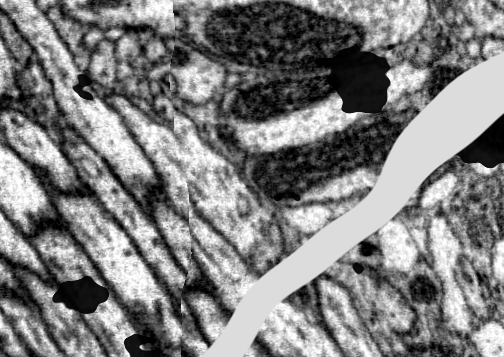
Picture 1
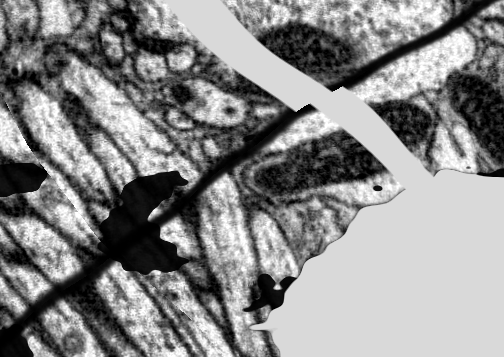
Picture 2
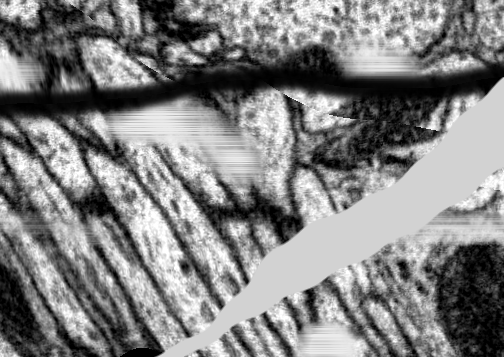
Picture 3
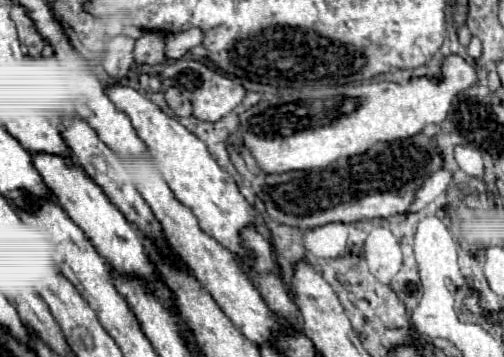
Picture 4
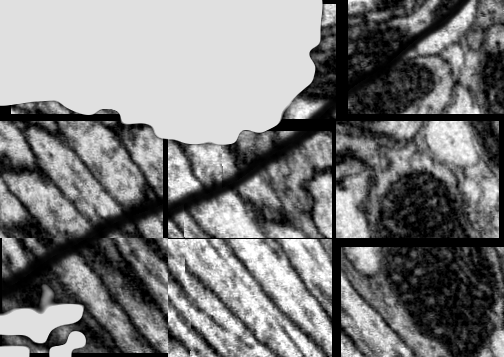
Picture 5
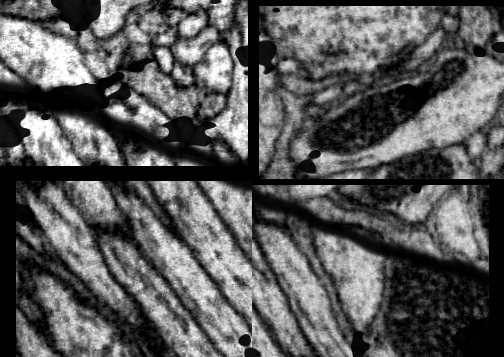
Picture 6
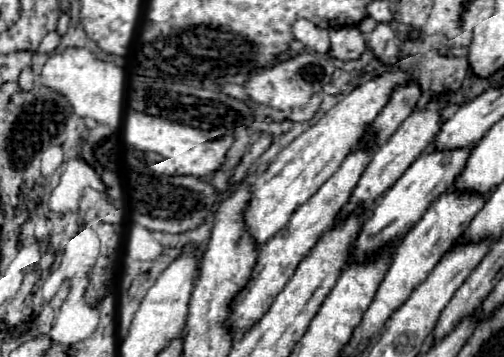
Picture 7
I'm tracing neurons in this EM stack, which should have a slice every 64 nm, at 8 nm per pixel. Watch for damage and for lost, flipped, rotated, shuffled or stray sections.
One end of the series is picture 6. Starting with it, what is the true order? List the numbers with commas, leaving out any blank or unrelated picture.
6, 5, 3, 2, 7, 4, 1

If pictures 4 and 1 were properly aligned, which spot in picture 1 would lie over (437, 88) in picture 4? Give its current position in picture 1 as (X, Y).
(421, 61)

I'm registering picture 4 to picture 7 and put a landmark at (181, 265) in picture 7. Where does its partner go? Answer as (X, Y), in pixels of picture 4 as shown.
(297, 259)

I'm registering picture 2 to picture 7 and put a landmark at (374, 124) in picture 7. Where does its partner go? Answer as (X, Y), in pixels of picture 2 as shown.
(104, 133)

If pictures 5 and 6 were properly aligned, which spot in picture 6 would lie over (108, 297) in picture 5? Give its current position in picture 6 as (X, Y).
(145, 310)

